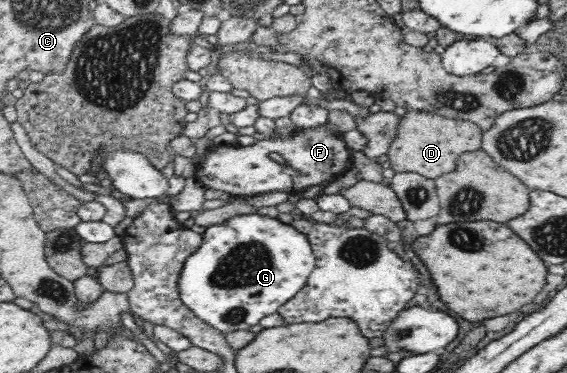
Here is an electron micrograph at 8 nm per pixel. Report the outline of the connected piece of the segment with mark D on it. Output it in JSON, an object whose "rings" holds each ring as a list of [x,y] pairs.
{"rings":[[[407,111],[400,118],[397,128],[397,135],[389,144],[386,154],[395,173],[416,172],[425,178],[436,179],[455,170],[459,154],[481,148],[481,130],[473,122],[447,118],[433,112]]]}

